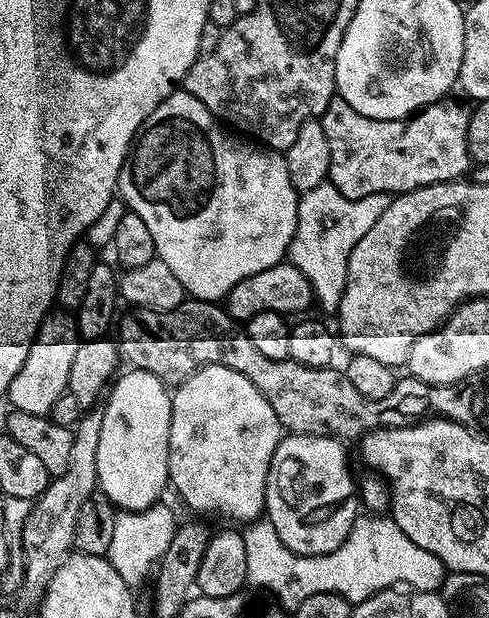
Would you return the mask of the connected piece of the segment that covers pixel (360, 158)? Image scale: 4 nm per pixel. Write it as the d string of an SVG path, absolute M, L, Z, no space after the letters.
M334 95L331 103L327 103L327 111L323 111L319 119L331 151L328 184L347 195L347 199L363 199L380 193L409 193L424 185L464 178L471 169L467 147L471 109L468 104L460 105L449 100L426 105L413 116L400 121L384 121L359 115L351 103Z

